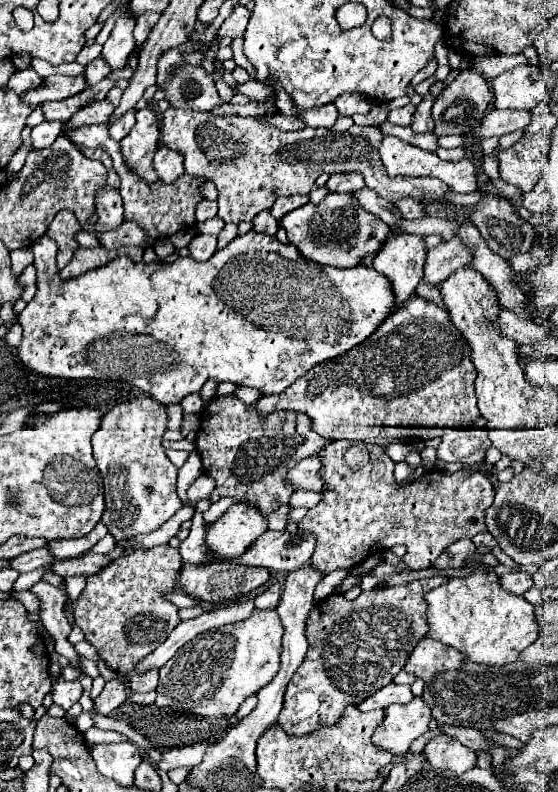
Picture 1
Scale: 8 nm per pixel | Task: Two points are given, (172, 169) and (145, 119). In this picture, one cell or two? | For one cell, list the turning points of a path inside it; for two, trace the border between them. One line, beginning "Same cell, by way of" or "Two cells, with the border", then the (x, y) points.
Two cells, with the border (158, 181), (158, 175), (154, 170), (152, 162), (160, 144)

